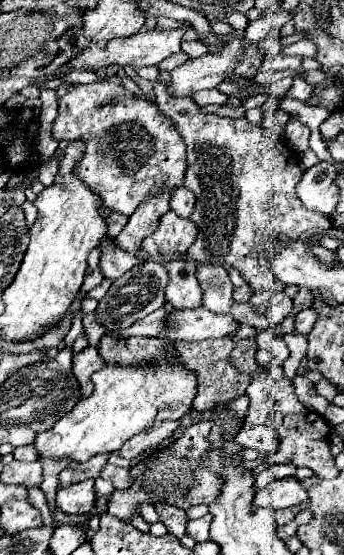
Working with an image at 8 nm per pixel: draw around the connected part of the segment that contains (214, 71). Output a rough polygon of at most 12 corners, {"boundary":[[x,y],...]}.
{"boundary":[[235,38],[219,54],[171,70],[167,92],[189,98],[217,88],[241,58]]}

